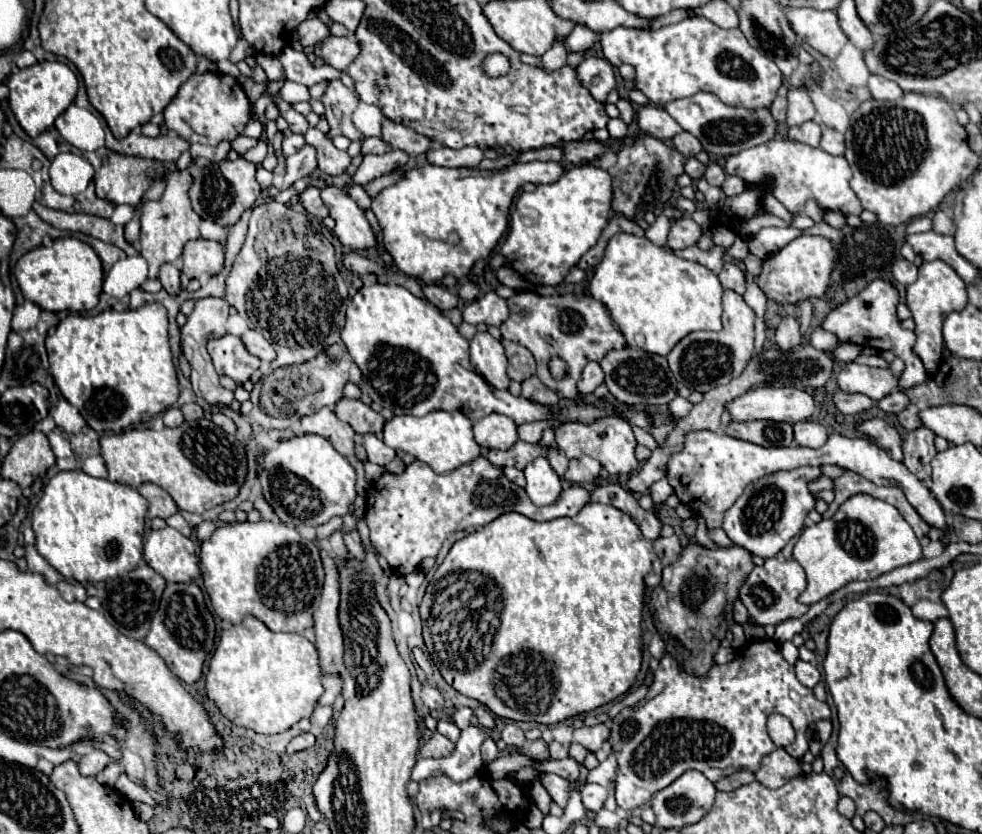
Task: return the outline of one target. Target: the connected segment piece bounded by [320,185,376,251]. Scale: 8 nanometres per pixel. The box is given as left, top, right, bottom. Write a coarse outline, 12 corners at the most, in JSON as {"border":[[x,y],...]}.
{"border":[[340,187],[320,189],[342,245],[374,249],[364,211]]}

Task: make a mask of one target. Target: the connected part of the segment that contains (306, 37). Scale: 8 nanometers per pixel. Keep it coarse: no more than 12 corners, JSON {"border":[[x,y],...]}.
{"border":[[318,17],[298,25],[304,47],[324,41],[330,27]]}

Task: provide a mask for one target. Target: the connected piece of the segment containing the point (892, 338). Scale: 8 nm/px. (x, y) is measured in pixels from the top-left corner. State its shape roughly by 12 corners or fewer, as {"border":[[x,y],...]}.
{"border":[[874,279],[838,303],[822,329],[840,343],[892,351],[906,363],[900,387],[926,381],[900,327],[896,287]]}

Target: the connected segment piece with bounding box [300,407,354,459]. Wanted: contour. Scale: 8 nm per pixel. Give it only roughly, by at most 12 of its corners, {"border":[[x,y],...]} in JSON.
{"border":[[332,409],[302,417],[302,433],[328,439],[340,455],[354,457],[354,431]]}

